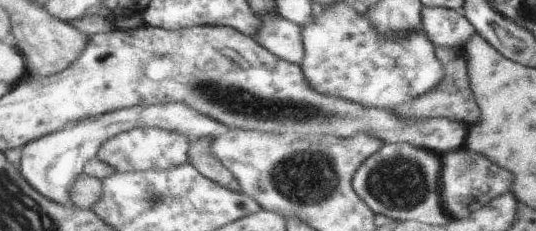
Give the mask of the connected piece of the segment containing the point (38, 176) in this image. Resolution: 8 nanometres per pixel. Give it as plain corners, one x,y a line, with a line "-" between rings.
184,104
135,105
99,115
89,121
77,123
75,126
65,128
65,130
55,131
51,133
51,136
45,135
26,144
22,147
22,162
19,165
19,170
29,180
29,184
47,198
66,205
72,204
72,188
77,177
85,171
86,162
97,157
100,148
109,139
139,126
154,126
159,129
183,133
193,142
203,137
218,136
229,130
216,118

